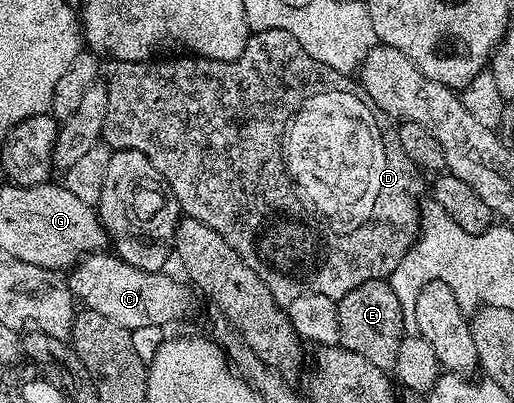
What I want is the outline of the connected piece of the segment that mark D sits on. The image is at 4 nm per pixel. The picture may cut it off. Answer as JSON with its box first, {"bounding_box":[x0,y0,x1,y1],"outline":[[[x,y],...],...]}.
{"bounding_box":[102,27,426,305],"outline":[[[269,27],[249,34],[246,49],[242,49],[242,57],[229,63],[199,57],[168,57],[163,61],[119,64],[115,68],[117,71],[106,79],[108,96],[102,136],[103,142],[112,151],[125,151],[127,147],[132,147],[148,158],[161,179],[168,182],[181,212],[189,219],[197,219],[210,225],[214,233],[222,236],[234,249],[234,253],[238,253],[238,257],[242,257],[242,261],[246,261],[246,265],[250,265],[250,269],[258,273],[262,285],[266,285],[266,289],[270,291],[270,297],[274,297],[274,301],[281,305],[287,305],[294,301],[294,297],[302,297],[306,293],[318,293],[322,297],[338,301],[346,293],[350,293],[350,289],[358,289],[358,285],[366,281],[387,280],[391,277],[420,233],[420,194],[423,191],[425,194],[426,191],[425,176],[414,165],[414,161],[406,157],[399,134],[392,133],[388,139],[380,124],[381,116],[363,94],[355,95],[352,91],[316,91],[313,95],[307,95],[300,91],[296,84],[296,65],[288,59],[288,50],[293,50],[293,47],[290,33],[277,27]]]}

